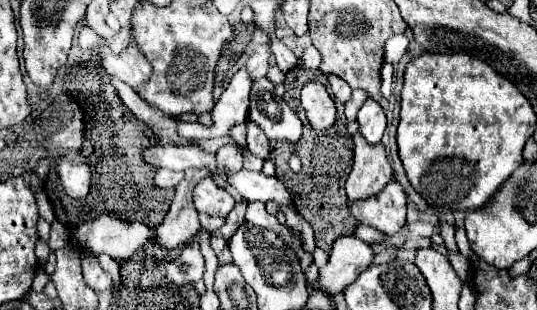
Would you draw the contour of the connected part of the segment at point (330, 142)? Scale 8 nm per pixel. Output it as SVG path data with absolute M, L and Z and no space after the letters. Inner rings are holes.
M290 69L286 73L286 93L284 93L284 101L298 113L298 117L304 123L304 135L300 139L298 145L276 145L274 153L274 165L276 165L276 177L288 185L288 189L294 195L294 207L296 211L312 225L314 235L316 235L316 247L324 249L326 253L330 253L332 243L342 237L342 235L354 235L354 229L358 225L358 221L352 217L350 209L348 209L348 197L344 193L344 181L350 173L350 165L352 165L352 135L346 129L346 119L338 119L328 131L318 133L312 131L308 127L308 121L304 117L304 109L300 105L300 89L312 81L318 79L318 71L310 71L310 69ZM296 153L302 159L302 171L300 173L292 173L288 167L288 159L290 155Z

